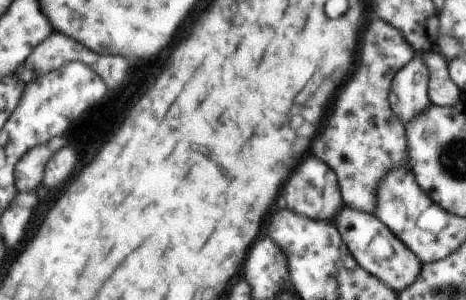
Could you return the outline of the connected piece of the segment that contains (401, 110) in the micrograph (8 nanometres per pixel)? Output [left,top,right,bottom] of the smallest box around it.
[389,53,431,124]

